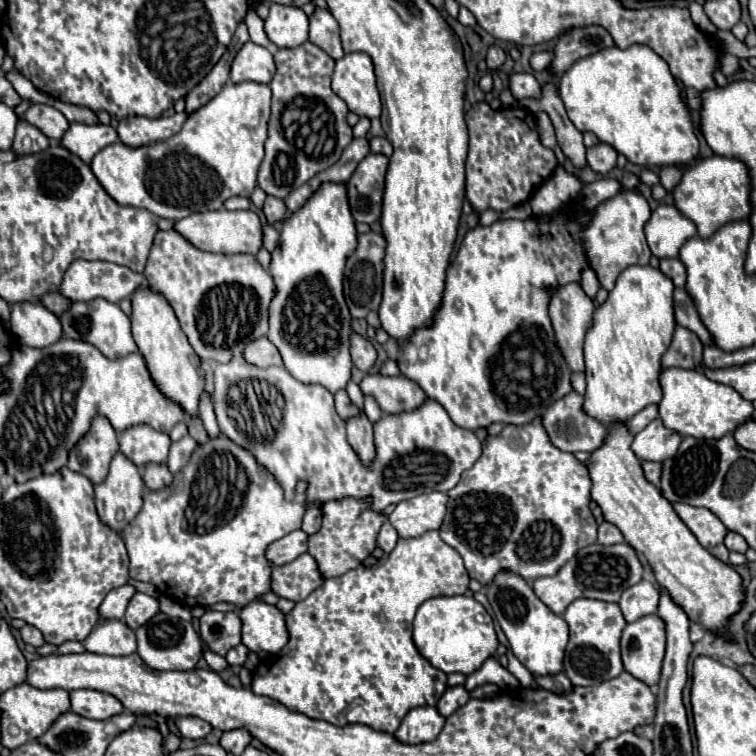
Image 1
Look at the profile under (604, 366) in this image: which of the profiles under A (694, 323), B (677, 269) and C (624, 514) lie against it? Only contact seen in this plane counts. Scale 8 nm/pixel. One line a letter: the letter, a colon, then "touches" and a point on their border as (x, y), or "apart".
A: touches (672, 307)
B: touches (666, 277)
C: touches (617, 422)

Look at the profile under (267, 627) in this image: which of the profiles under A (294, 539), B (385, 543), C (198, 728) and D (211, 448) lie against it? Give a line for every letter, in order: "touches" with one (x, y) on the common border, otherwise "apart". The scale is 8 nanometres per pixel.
A: apart
B: apart
C: apart
D: touches (247, 603)

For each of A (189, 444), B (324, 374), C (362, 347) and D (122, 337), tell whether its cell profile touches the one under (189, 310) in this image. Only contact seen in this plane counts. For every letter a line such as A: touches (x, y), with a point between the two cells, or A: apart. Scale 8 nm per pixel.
A: apart
B: touches (271, 300)
C: apart
D: apart

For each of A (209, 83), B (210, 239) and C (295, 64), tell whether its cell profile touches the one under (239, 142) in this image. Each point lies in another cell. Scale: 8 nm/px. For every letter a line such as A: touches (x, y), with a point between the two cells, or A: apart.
A: touches (209, 100)
B: touches (198, 212)
C: touches (267, 133)

